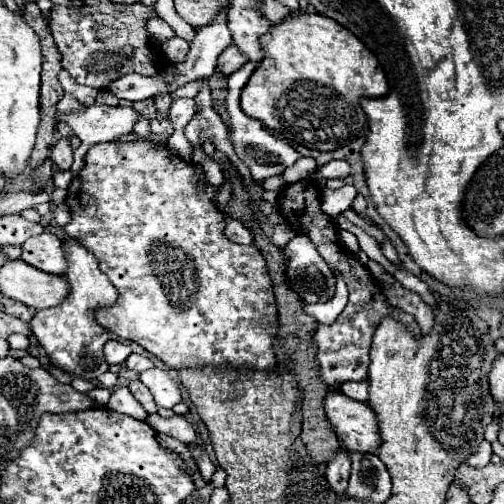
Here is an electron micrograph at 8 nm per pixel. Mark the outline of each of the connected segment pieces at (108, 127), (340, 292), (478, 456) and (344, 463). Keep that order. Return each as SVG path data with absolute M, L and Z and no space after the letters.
M95 102L71 114L57 112L57 120L67 122L71 130L81 138L81 145L74 150L74 159L70 168L72 174L76 176L84 166L84 158L89 146L99 142L113 142L133 132L135 122L139 120L139 112L135 108L107 106Z
M339 276L335 298L331 298L325 304L305 304L305 312L309 312L309 316L315 316L319 324L333 324L337 316L343 312L343 308L347 306L347 296L349 296L347 286L343 278Z
M483 440L483 442L479 444L477 452L471 454L471 458L467 460L467 464L471 464L471 466L479 466L479 468L481 468L481 466L487 466L487 464L489 464L491 456L493 456L493 452L491 452L491 444L489 444L487 440Z
M341 448L341 452L327 464L327 480L337 494L345 494L349 472L351 472L351 458L347 458L347 448Z

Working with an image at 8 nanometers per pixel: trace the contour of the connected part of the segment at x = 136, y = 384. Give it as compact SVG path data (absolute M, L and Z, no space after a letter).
M133 380L133 382L129 382L129 386L127 386L129 390L131 390L131 394L139 400L139 404L149 412L149 414L153 414L153 412L157 412L157 406L155 406L155 400L151 398L151 392L147 390L147 386L143 386L143 382L139 382L139 380Z

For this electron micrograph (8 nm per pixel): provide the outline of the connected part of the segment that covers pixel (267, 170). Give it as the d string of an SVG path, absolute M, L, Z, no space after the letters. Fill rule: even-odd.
M247 62L245 66L241 66L235 74L229 76L229 94L227 94L227 112L229 112L229 120L231 120L231 142L233 142L233 148L237 152L237 156L249 166L251 174L255 180L261 180L261 178L269 178L269 176L281 176L285 172L285 168L293 166L299 158L299 154L285 142L277 140L275 136L271 136L269 132L265 132L265 128L255 120L255 118L249 118L243 114L243 110L239 108L239 98L241 98L241 90L243 86L247 84L249 76L255 72L257 64L255 62Z

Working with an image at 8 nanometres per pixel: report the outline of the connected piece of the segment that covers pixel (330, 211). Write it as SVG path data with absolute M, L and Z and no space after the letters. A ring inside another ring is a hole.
M345 184L343 188L339 190L325 190L323 192L323 212L329 216L329 218L335 218L339 216L343 210L349 210L351 208L351 202L353 198L357 196L357 190L353 184Z

